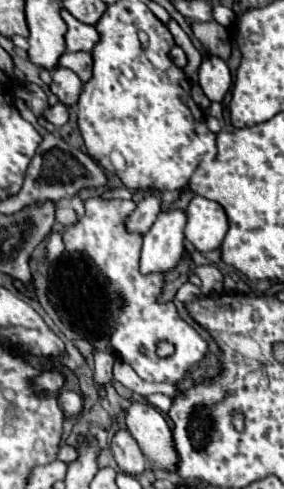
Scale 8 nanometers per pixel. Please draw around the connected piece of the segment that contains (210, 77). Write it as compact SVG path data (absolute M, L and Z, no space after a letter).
M208 57L200 65L200 87L210 101L222 101L232 85L228 65L220 57Z

